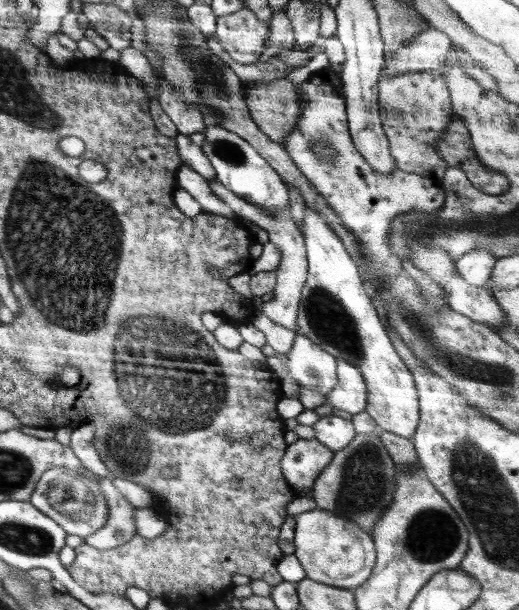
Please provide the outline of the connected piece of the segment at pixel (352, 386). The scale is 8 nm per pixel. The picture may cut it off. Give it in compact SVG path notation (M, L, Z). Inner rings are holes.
M337 359L336 386L326 395L332 407L356 415L367 409L368 386L364 374L352 362Z

